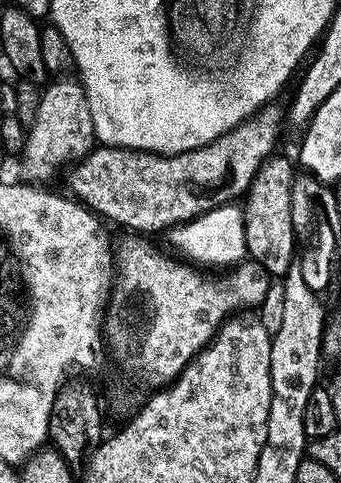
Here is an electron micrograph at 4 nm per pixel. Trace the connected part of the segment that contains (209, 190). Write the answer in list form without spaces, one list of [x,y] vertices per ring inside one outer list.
[[[279,103],[263,106],[255,116],[221,139],[176,157],[139,153],[136,149],[96,149],[70,170],[70,196],[104,222],[112,221],[135,235],[166,234],[209,211],[246,198],[264,165],[271,160],[289,113]]]

